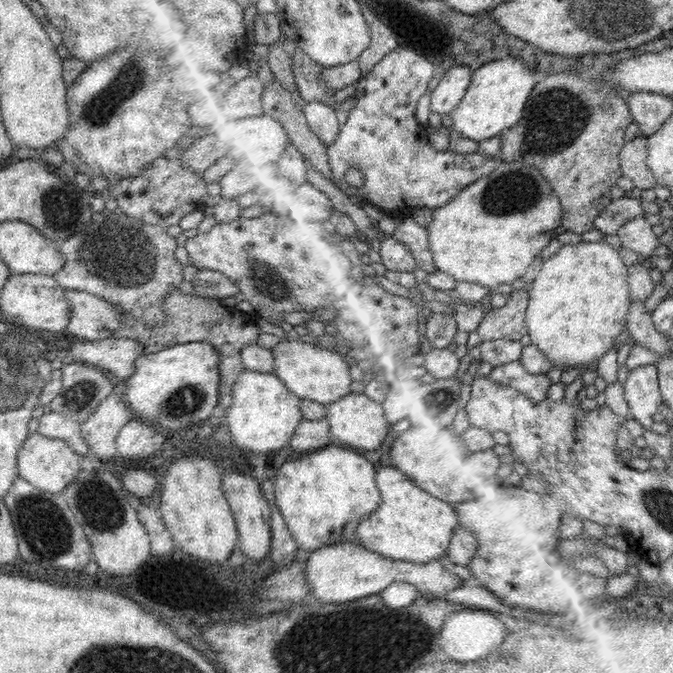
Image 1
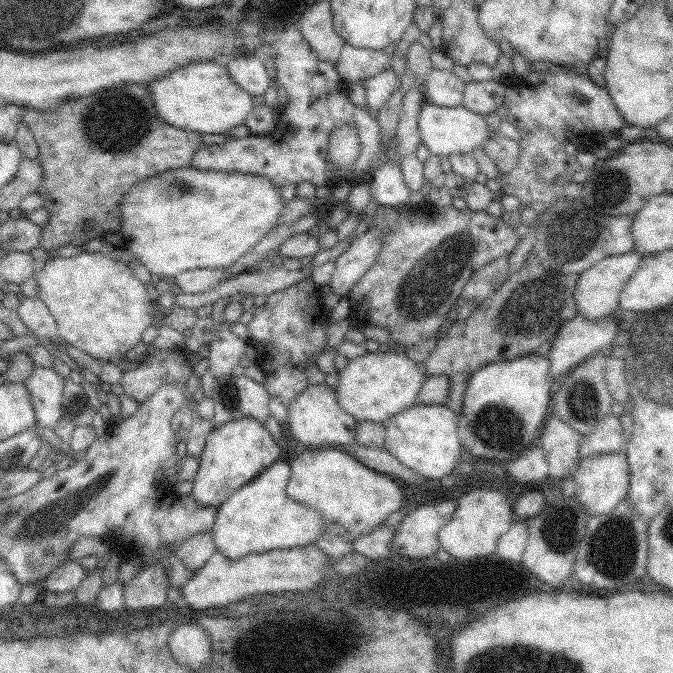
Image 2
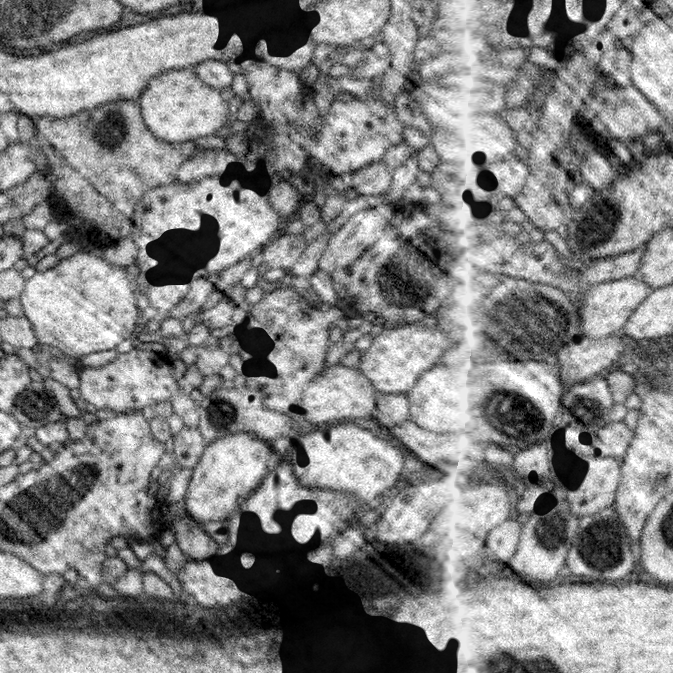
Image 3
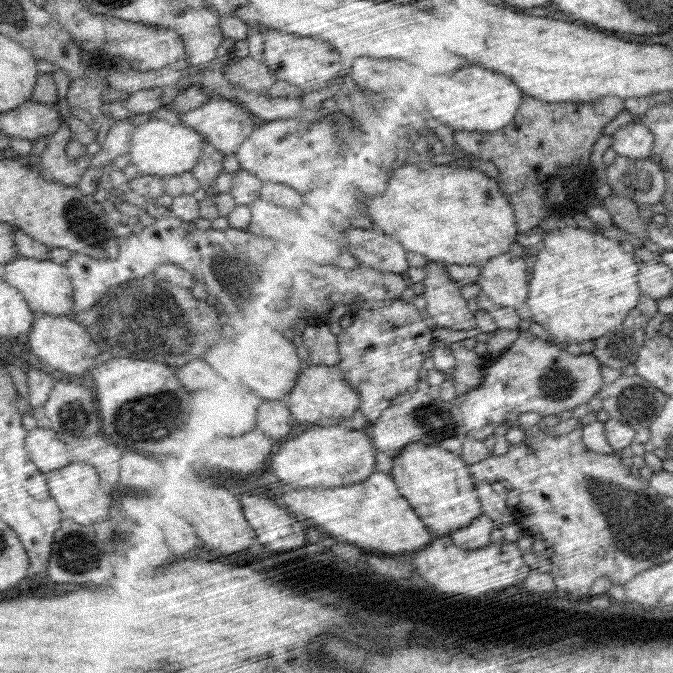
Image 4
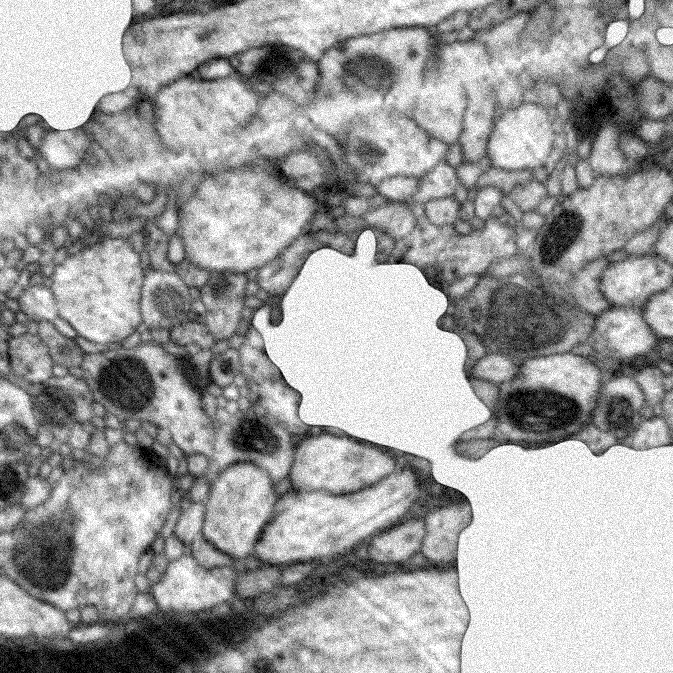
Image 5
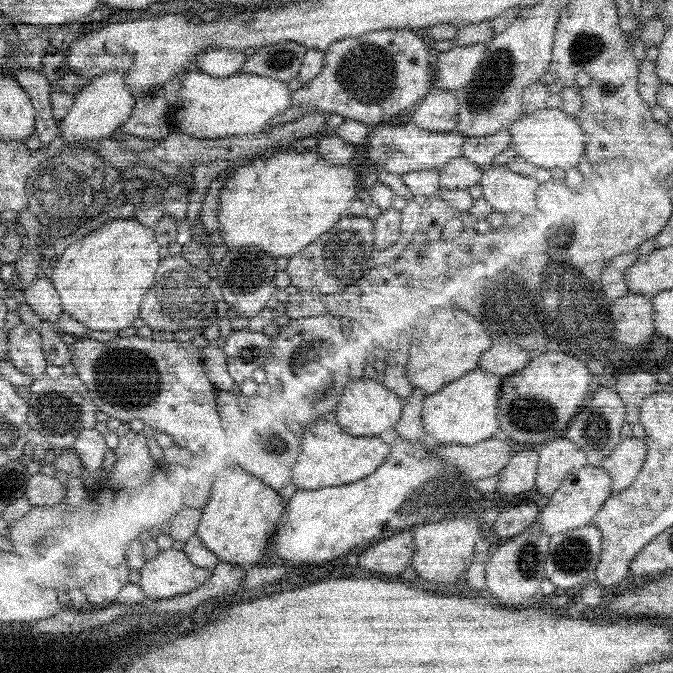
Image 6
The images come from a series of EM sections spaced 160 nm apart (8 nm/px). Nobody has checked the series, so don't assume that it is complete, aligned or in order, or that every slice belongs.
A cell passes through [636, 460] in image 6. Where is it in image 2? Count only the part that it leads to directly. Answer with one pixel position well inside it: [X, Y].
[608, 436]

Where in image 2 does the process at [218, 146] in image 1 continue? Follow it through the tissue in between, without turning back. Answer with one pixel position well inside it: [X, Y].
[503, 152]

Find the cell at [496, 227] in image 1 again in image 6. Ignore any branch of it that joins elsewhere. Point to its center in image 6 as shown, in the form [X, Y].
[282, 203]

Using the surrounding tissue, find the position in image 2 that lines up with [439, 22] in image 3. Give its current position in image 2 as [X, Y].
[447, 46]

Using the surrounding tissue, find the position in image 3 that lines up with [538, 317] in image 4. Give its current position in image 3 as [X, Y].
[128, 325]

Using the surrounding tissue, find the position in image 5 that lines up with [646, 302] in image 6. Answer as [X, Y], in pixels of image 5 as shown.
[647, 306]

